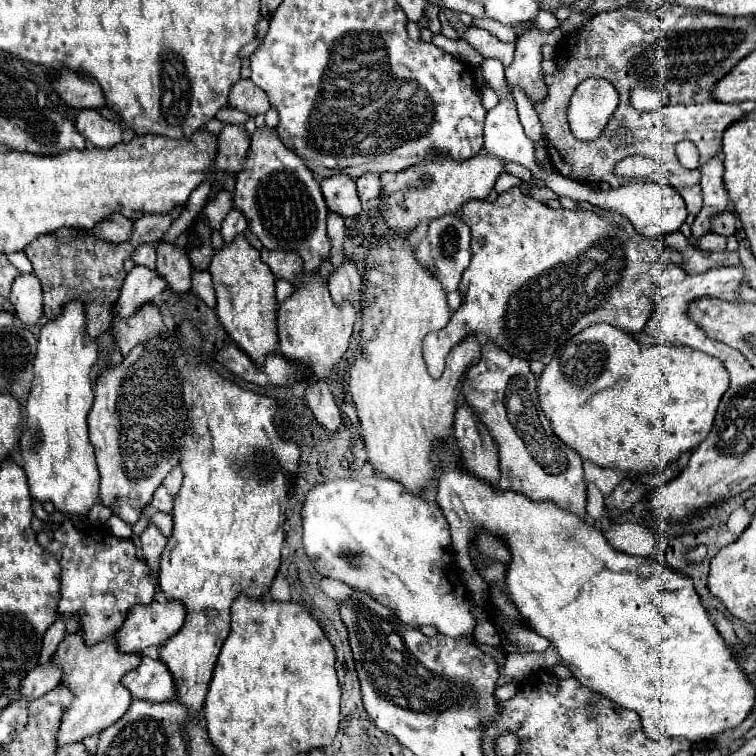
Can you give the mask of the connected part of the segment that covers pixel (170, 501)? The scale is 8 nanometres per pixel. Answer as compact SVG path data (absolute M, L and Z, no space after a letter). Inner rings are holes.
M160 486L156 492L154 492L154 498L152 498L152 506L160 512L172 512L172 506L174 506L174 498L168 494L166 486Z

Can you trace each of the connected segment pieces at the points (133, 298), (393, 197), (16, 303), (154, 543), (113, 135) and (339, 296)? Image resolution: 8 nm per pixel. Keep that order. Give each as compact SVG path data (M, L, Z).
M134 266L132 272L126 276L122 292L116 300L116 312L126 318L136 308L140 308L144 302L154 300L156 294L160 294L166 288L164 276L160 276L156 270Z
M432 152L428 160L422 160L420 164L414 164L412 168L398 172L392 182L384 184L382 202L378 210L396 234L406 234L424 220L456 212L468 200L486 198L494 188L498 176L506 172L504 164L506 160L484 152L480 152L480 156L474 156L472 160L460 160L460 162L448 160L448 156L436 156Z
M20 274L14 282L12 282L12 290L10 290L10 298L8 298L18 314L18 318L32 326L38 322L38 318L42 316L42 286L40 280L36 280L36 276L32 274Z
M148 526L142 534L140 534L140 542L142 542L142 552L144 552L144 560L148 564L148 568L154 572L154 576L160 570L160 554L164 552L166 546L166 538L154 528Z
M80 110L76 128L96 148L112 148L114 144L122 142L120 124L106 120L98 110Z
M346 258L338 268L332 270L332 274L328 278L328 288L330 288L330 294L336 304L340 304L342 300L360 302L362 284L360 284L356 266L352 264L350 258Z

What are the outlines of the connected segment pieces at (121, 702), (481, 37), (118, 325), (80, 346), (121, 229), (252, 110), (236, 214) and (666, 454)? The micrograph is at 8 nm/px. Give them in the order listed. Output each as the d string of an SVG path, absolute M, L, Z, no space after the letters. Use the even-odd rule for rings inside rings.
M82 630L68 634L60 648L54 654L54 662L64 668L62 682L70 686L76 694L76 700L72 706L64 712L60 732L58 732L58 744L70 744L80 742L86 736L92 736L110 724L114 724L120 716L126 714L126 710L132 704L132 694L128 688L122 686L122 676L136 668L142 660L142 654L124 654L116 648L116 634L104 638L100 644L88 646L82 638Z
M468 28L464 38L484 56L484 58L498 58L504 66L510 66L514 60L514 50L516 44L506 44L502 40L498 40L496 36L492 36L488 30L482 28Z
M154 302L144 304L144 308L140 308L140 312L134 312L128 320L112 320L112 330L122 356L126 356L138 342L168 334L162 314Z
M74 300L56 316L42 326L38 336L38 352L34 358L34 380L26 400L26 424L20 438L20 456L22 468L28 476L28 486L32 498L46 502L50 500L58 510L68 516L84 516L98 502L98 482L100 474L96 472L96 460L92 452L92 444L88 440L88 412L94 404L94 388L92 388L92 370L98 362L98 344L88 336L84 304Z
M112 216L112 220L104 220L104 224L96 224L96 228L92 230L92 234L100 240L106 240L106 242L114 242L114 244L120 244L120 242L126 242L130 238L130 232L132 232L132 220L128 220L126 216Z
M240 78L236 84L232 84L228 104L232 108L238 108L238 110L250 114L250 116L266 112L270 106L264 90L258 88L252 80L244 80L244 78Z
M232 208L232 210L228 212L228 216L224 218L220 232L222 232L222 236L224 236L224 242L230 242L230 240L234 240L234 236L242 234L246 228L248 228L246 216L244 216L238 208Z
M592 324L590 328L572 336L564 346L560 346L554 352L552 362L544 368L544 372L538 380L538 400L540 400L540 406L542 406L544 414L552 422L554 434L560 440L564 440L564 444L574 448L584 460L590 460L598 466L618 468L626 474L628 472L660 472L660 470L666 470L682 452L688 452L688 450L696 448L700 444L700 440L704 440L708 436L708 432L712 428L712 422L714 422L714 416L716 416L718 402L720 402L720 398L724 396L726 390L728 390L728 372L720 364L720 360L708 356L706 352L692 350L688 346L640 346L628 332L624 332L620 328L614 328L612 324Z

